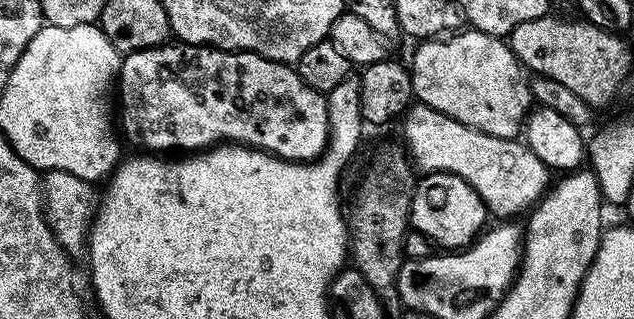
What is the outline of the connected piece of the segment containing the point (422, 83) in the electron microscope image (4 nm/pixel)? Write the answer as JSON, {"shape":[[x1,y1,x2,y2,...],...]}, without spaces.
{"shape":[[466,29,461,33,439,38,437,41,419,42,416,47,418,48,414,51,414,63,412,62,410,67,410,76,414,86,414,99,421,106,436,109,492,137,512,139,523,130,527,114,532,107,530,84,522,64,499,36]]}

